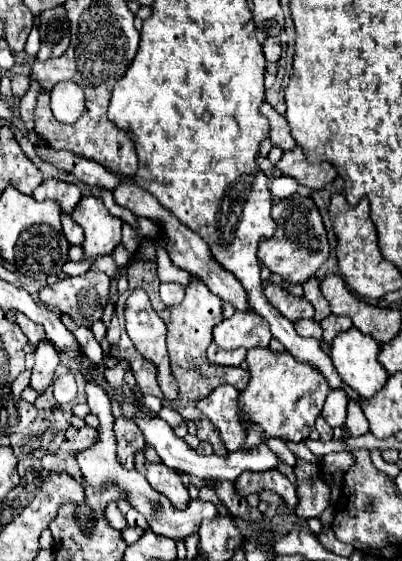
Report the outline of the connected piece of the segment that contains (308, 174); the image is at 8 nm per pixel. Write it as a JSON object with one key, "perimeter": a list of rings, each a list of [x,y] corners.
{"perimeter":[[[295,146],[289,152],[283,152],[283,158],[277,162],[277,168],[281,170],[281,174],[293,176],[299,184],[303,184],[311,190],[321,190],[337,178],[337,170],[331,162],[311,164],[311,162],[307,162],[307,158],[299,146]]]}

